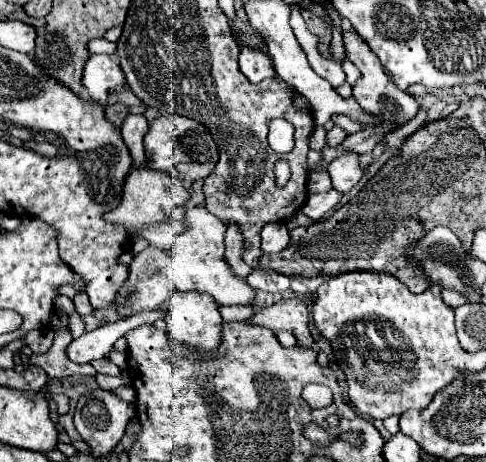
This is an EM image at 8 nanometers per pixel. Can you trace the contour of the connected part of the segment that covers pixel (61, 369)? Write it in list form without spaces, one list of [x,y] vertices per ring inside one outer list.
[[[57,331],[55,341],[47,353],[41,355],[33,354],[28,358],[28,365],[35,365],[43,368],[49,379],[59,379],[59,377],[69,377],[69,375],[95,375],[95,369],[91,365],[77,365],[69,361],[65,349],[71,341],[69,331]]]

